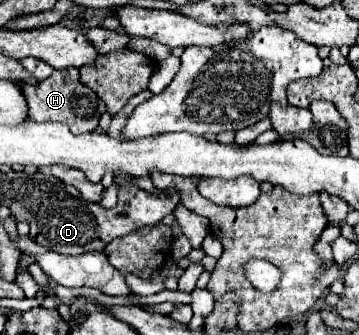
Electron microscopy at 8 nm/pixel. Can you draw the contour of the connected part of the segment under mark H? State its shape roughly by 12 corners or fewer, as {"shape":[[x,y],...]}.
{"shape":[[77,69],[19,83],[33,121],[61,121],[71,133],[99,123],[99,97]]}

